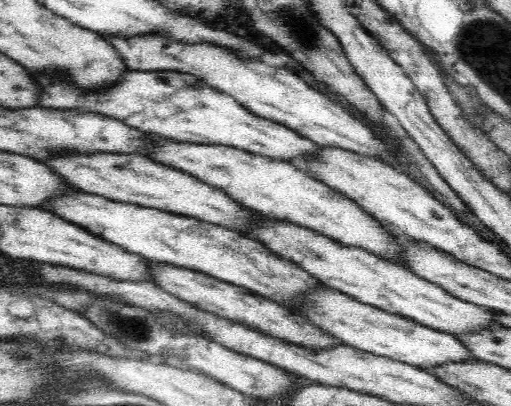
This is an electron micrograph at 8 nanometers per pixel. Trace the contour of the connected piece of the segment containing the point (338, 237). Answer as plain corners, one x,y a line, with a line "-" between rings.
147,133
151,140
149,158
156,162
184,171
203,183
225,191
236,202
258,212
269,220
293,224
317,234
343,247
355,247
377,255
393,266
408,268
403,258
407,252
403,239
391,227
373,218
347,196
327,184
307,176
287,161
265,159
232,147
177,143
158,135

